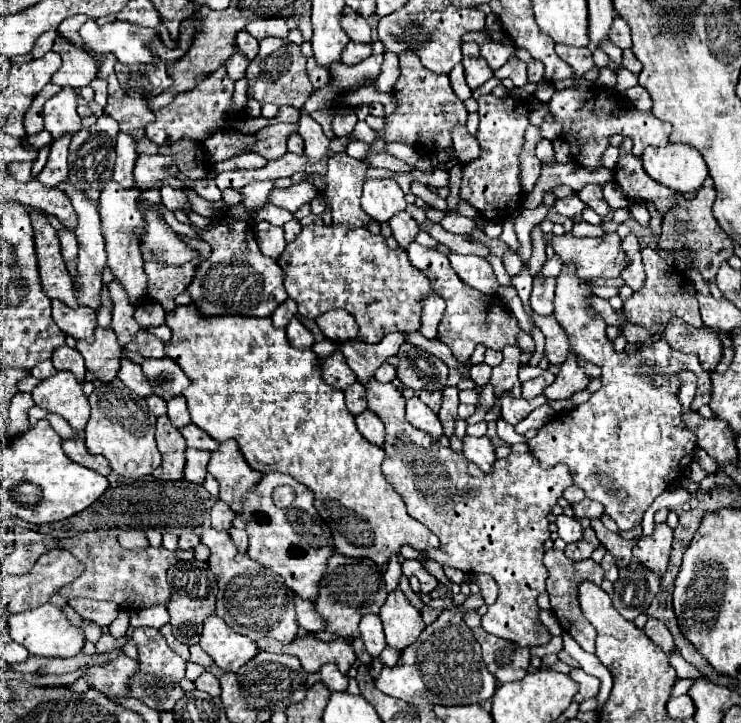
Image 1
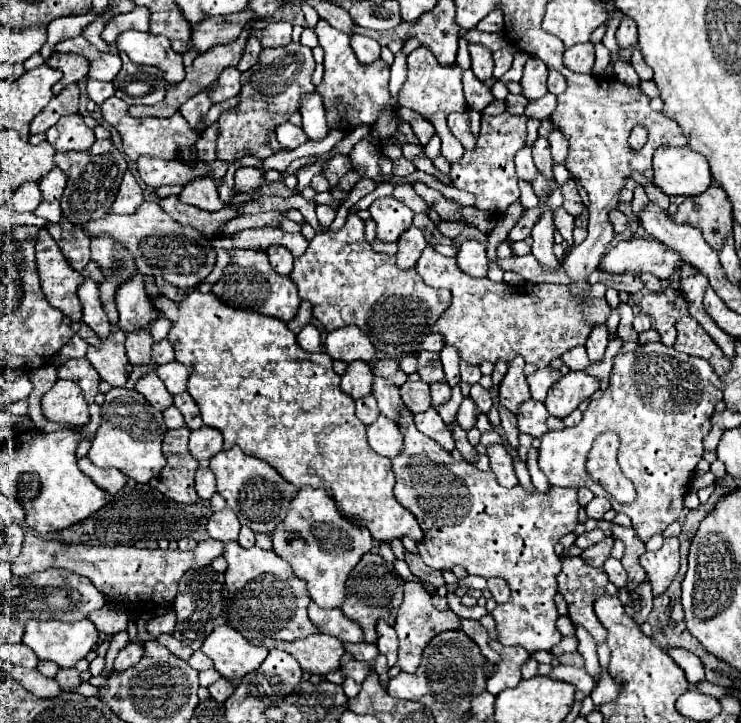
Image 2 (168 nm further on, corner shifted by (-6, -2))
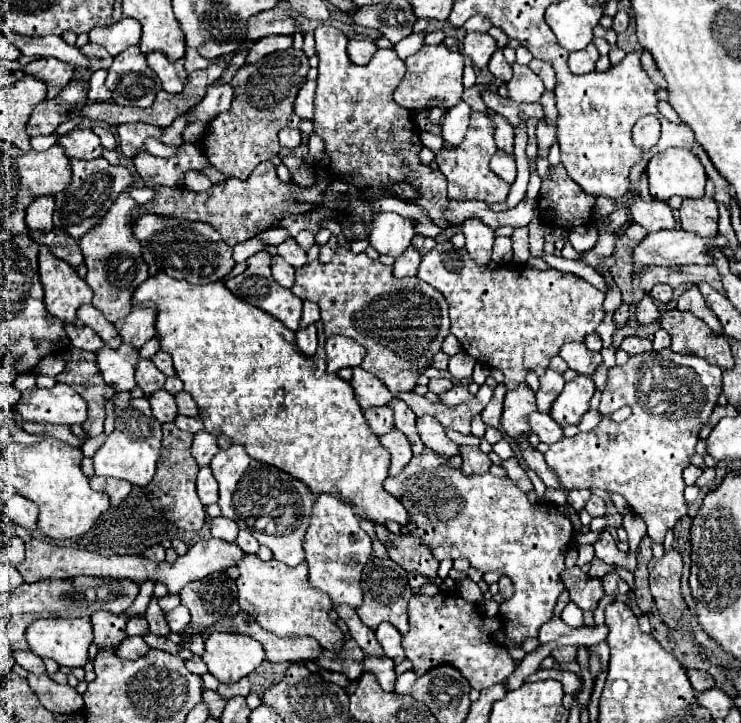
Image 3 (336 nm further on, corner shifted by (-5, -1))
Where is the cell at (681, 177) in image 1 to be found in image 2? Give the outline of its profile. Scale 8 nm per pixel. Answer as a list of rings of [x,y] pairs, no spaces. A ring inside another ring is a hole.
[[[658,147],[654,153],[652,171],[654,171],[654,185],[660,187],[660,191],[666,195],[684,195],[684,197],[700,195],[712,183],[706,157],[694,153],[690,147]]]

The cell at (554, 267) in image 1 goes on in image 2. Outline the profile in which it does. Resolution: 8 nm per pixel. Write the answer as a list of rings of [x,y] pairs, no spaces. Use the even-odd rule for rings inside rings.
[[[538,137],[534,147],[534,163],[538,167],[538,171],[542,171],[546,177],[552,177],[552,155],[550,155],[550,143],[544,137]]]

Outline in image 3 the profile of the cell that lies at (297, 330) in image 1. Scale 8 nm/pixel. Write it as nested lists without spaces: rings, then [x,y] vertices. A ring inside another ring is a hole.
[[[313,324],[297,330],[297,348],[307,356],[315,354],[315,350],[317,350],[317,328]]]

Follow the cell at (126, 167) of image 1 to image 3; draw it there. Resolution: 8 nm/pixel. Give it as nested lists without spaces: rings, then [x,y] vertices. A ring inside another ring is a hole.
[[[127,192],[119,194],[115,204],[101,218],[101,222],[79,240],[85,264],[89,268],[85,280],[93,290],[93,306],[101,310],[109,322],[117,322],[119,318],[129,314],[135,288],[139,286],[139,282],[145,282],[149,278],[147,264],[141,258],[141,244],[131,232],[131,222],[135,220],[133,210],[137,208],[139,204]]]

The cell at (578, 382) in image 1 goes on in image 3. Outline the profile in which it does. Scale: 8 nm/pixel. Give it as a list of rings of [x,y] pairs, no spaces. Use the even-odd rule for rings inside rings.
[[[577,374],[571,382],[567,382],[559,394],[559,398],[551,404],[551,418],[557,424],[579,424],[581,416],[589,410],[589,400],[595,392],[595,384],[591,376]]]

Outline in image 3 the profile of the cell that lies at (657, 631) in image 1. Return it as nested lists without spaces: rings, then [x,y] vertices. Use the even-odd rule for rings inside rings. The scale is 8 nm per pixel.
[[[689,668],[689,670],[687,670],[687,676],[689,676],[689,680],[691,680],[691,686],[693,686],[697,692],[703,692],[703,690],[715,686],[715,680],[713,680],[707,672],[703,672],[703,670]]]

